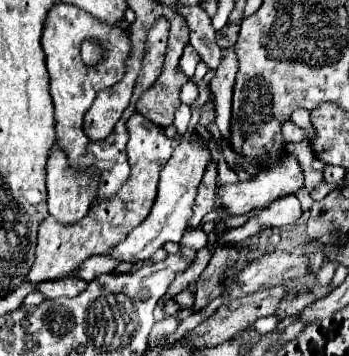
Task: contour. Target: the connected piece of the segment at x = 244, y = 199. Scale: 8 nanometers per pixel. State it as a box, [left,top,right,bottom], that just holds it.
[216,155,304,215]

